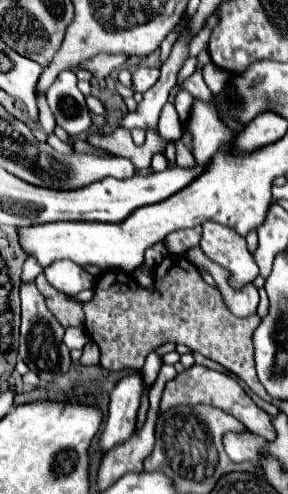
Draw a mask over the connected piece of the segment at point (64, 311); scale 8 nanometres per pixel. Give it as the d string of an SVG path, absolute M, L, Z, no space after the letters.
M39 274L35 278L35 282L37 282L37 288L41 290L47 306L49 306L49 312L53 312L57 316L57 320L59 320L60 324L63 324L64 328L83 324L85 316L83 316L83 310L81 310L79 302L71 302L71 300L67 300L67 296L63 292L57 292L45 280L45 274Z

